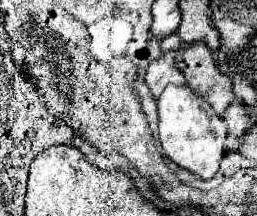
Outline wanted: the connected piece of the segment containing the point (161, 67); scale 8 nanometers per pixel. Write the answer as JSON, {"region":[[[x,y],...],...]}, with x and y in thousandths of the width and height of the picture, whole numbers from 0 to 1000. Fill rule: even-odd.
{"region":[[[700,204],[693,231],[661,231],[638,259],[584,287],[584,315],[576,315],[560,370],[584,398],[599,454],[615,454],[630,435],[646,389],[724,389],[724,361],[716,361],[708,324],[693,324],[693,306],[677,306],[685,250],[708,250],[716,222],[724,222],[724,204]]]}

